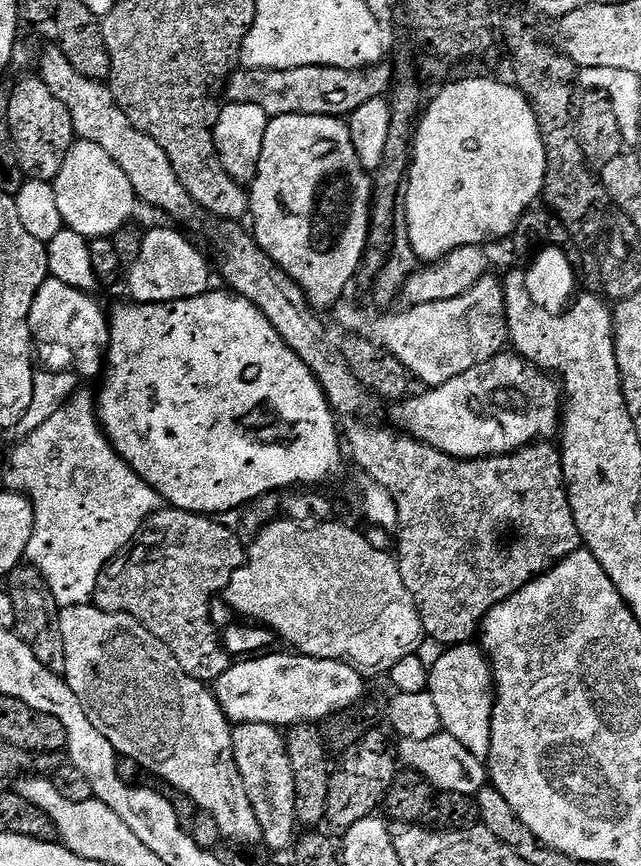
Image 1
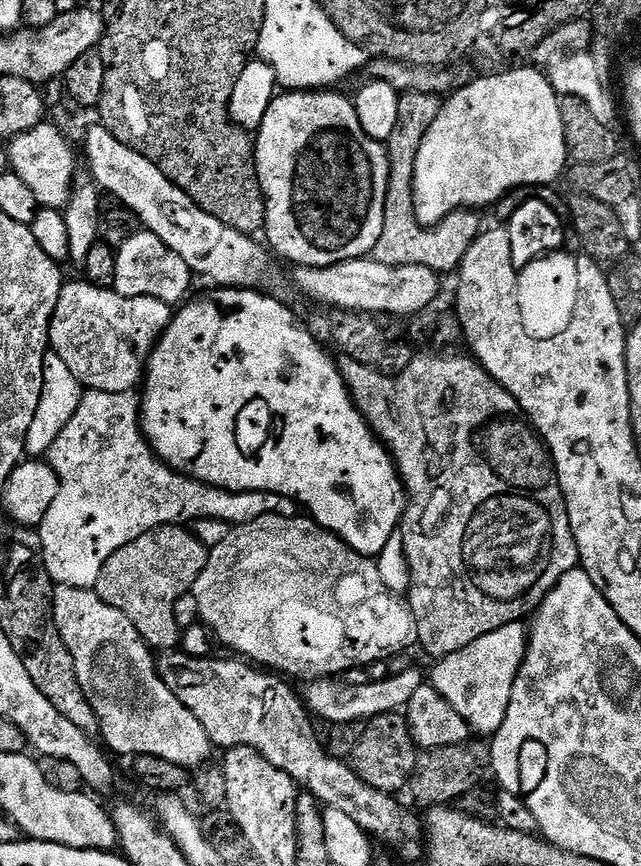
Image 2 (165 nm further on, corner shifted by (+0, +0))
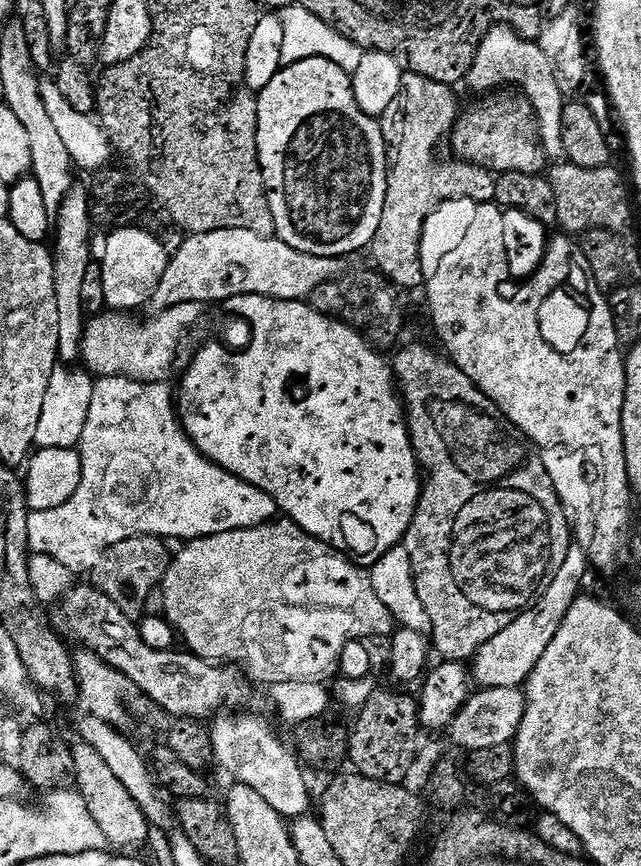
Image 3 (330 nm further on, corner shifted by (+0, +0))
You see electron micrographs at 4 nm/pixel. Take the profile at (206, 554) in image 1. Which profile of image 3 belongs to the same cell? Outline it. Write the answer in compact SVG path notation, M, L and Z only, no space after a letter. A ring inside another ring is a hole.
M159 536L126 538L106 550L94 570L94 584L102 594L112 598L125 612L137 614L164 582L170 563L169 545ZM165 544L165 545L164 545Z

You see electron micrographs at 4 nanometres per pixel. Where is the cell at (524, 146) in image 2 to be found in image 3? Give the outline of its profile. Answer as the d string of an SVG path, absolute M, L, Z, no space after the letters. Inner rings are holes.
M488 94L477 104L459 113L456 127L452 129L450 145L461 161L477 164L478 167L487 168L493 174L501 172L521 172L522 174L540 174L545 171L546 157L540 143L540 127L536 124L536 112L523 94Z

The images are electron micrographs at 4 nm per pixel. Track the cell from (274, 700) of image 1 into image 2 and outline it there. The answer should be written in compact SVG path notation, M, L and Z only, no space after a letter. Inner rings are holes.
M404 668L401 672L393 671L384 681L370 681L368 685L348 685L336 678L321 678L311 681L307 685L308 698L306 696L306 707L309 713L315 714L317 717L320 715L319 719L324 722L354 722L355 720L367 722L382 714L390 714L391 712L400 712L407 709L410 698L418 691L418 686L422 686L424 683L426 683L425 673L423 676L416 668Z

